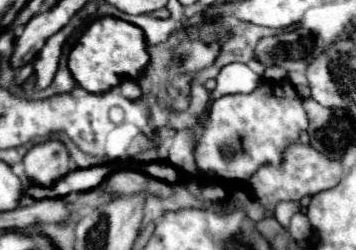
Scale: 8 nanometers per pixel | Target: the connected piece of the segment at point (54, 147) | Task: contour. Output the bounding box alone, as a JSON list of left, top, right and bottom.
[24,140,70,186]

